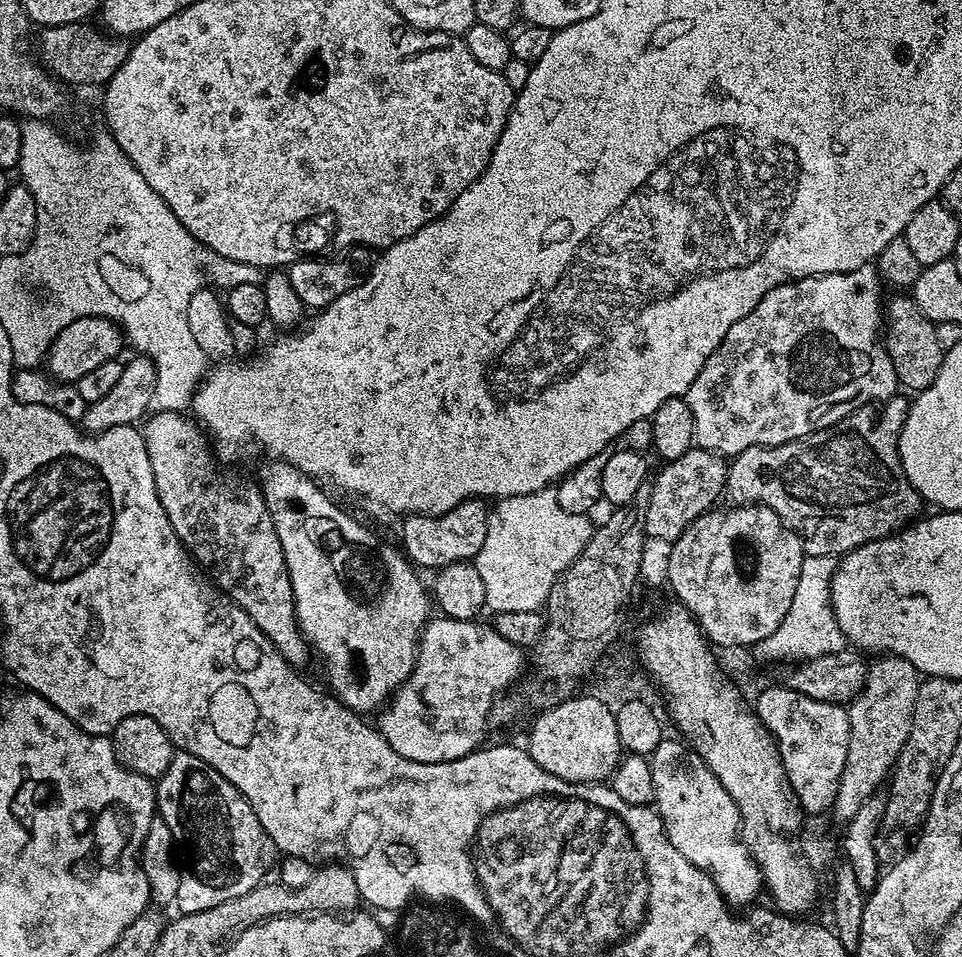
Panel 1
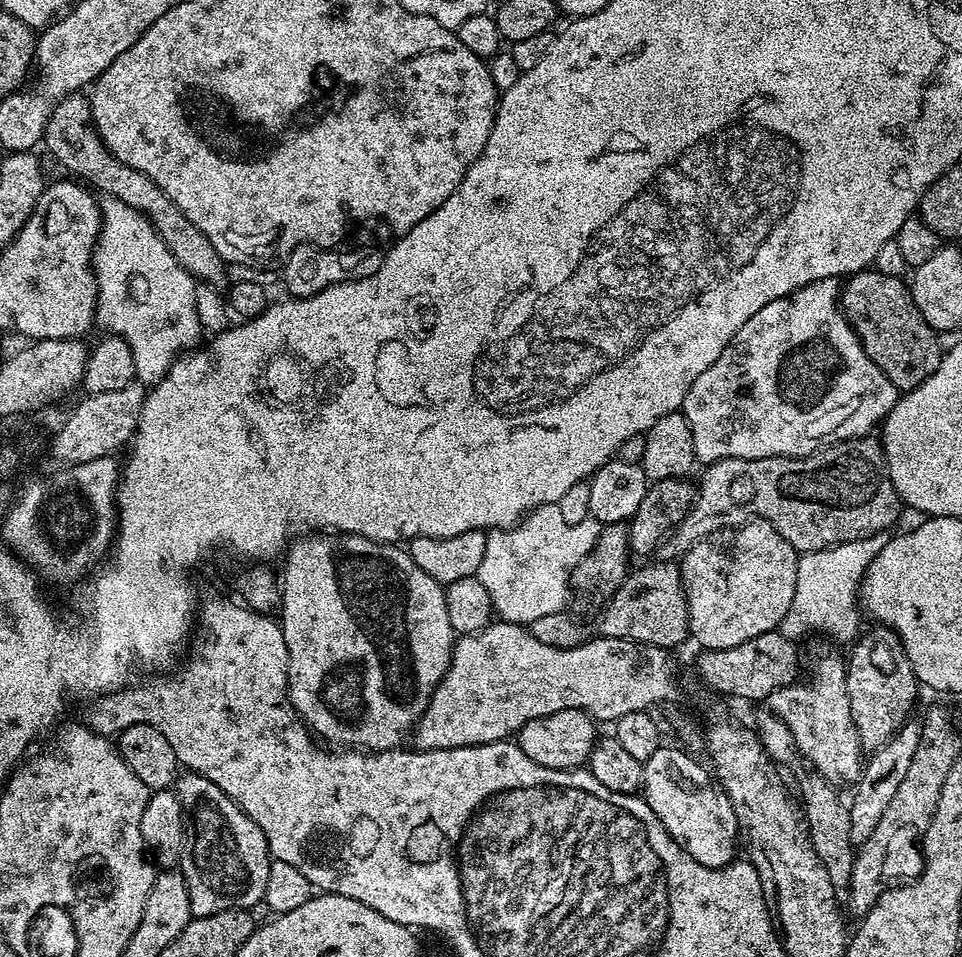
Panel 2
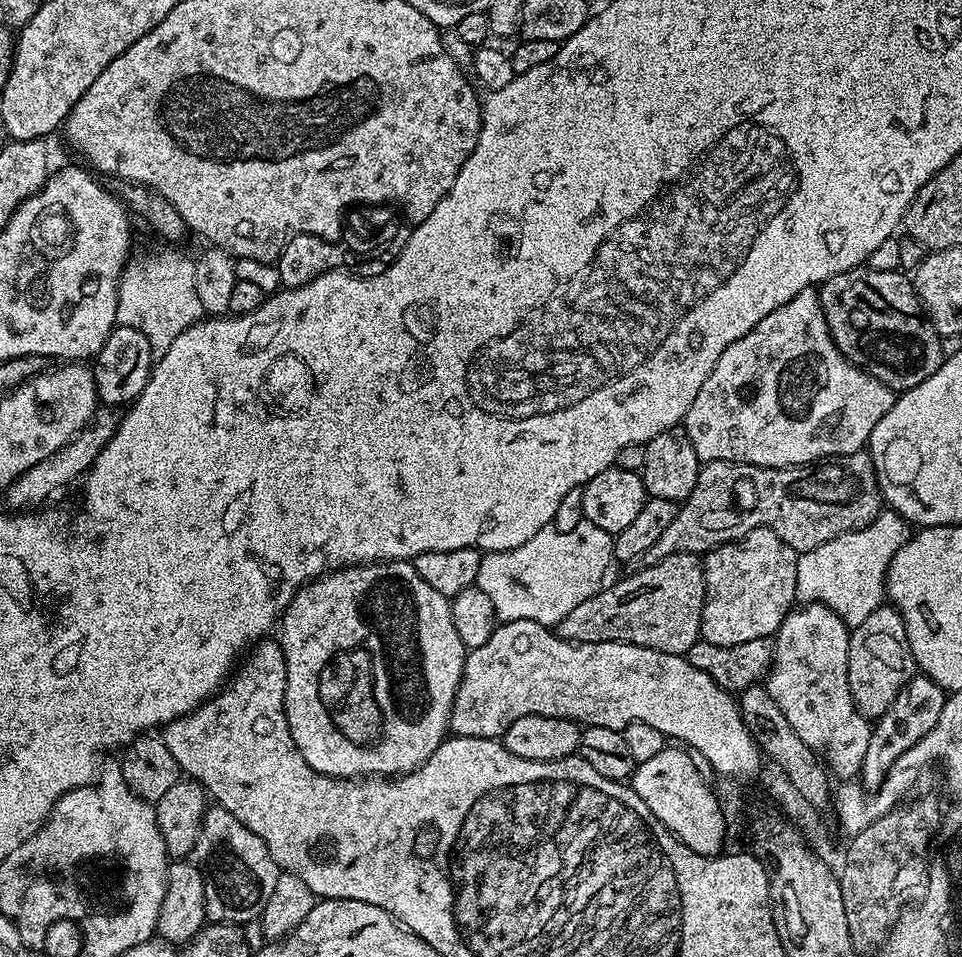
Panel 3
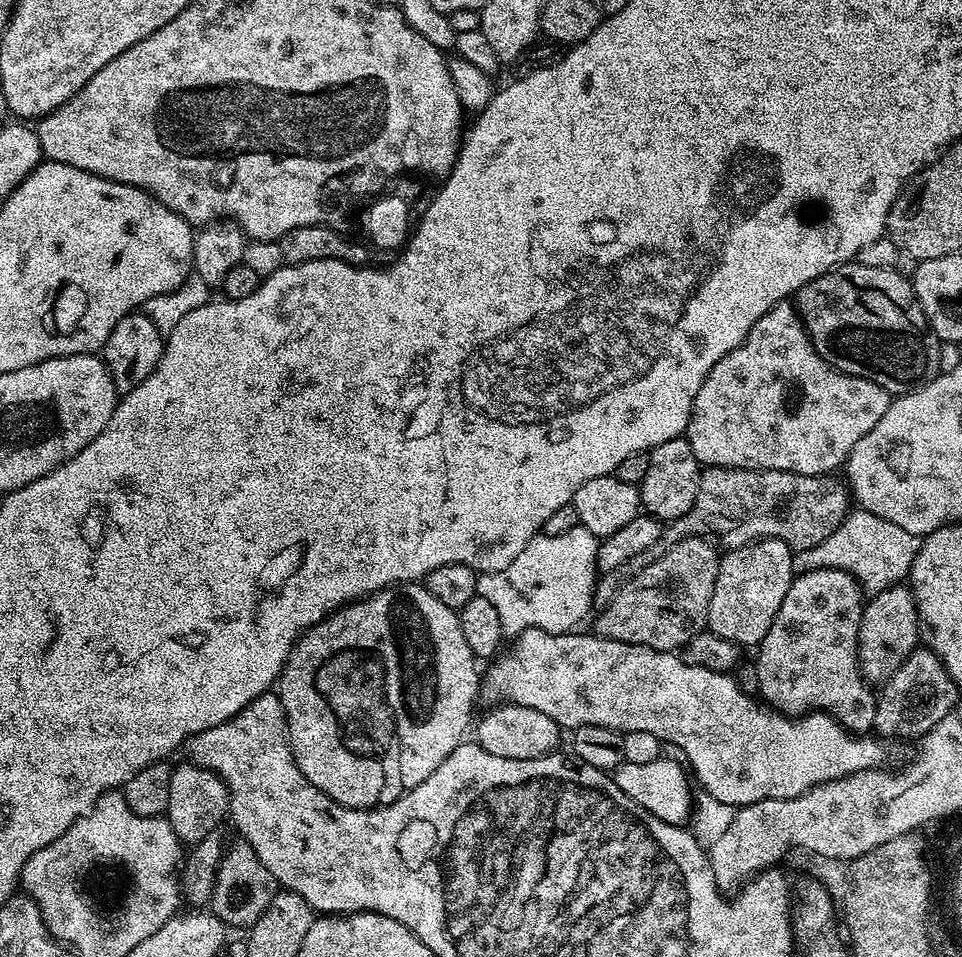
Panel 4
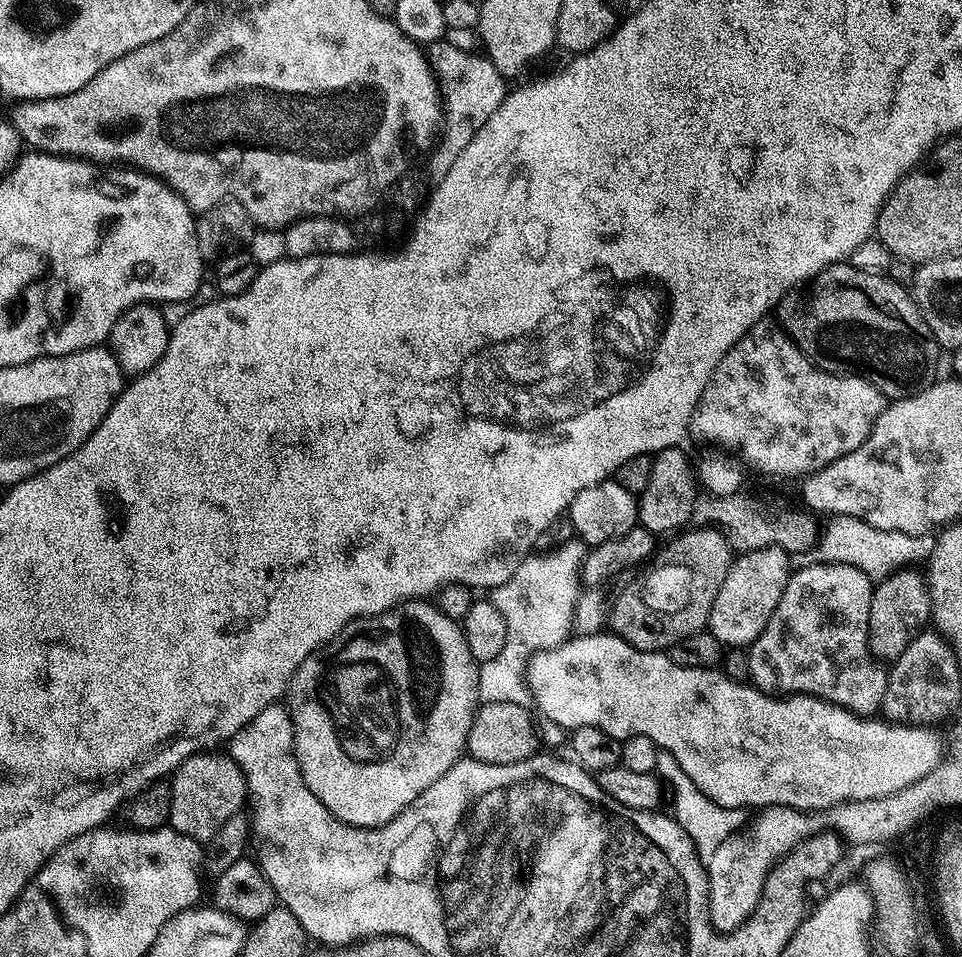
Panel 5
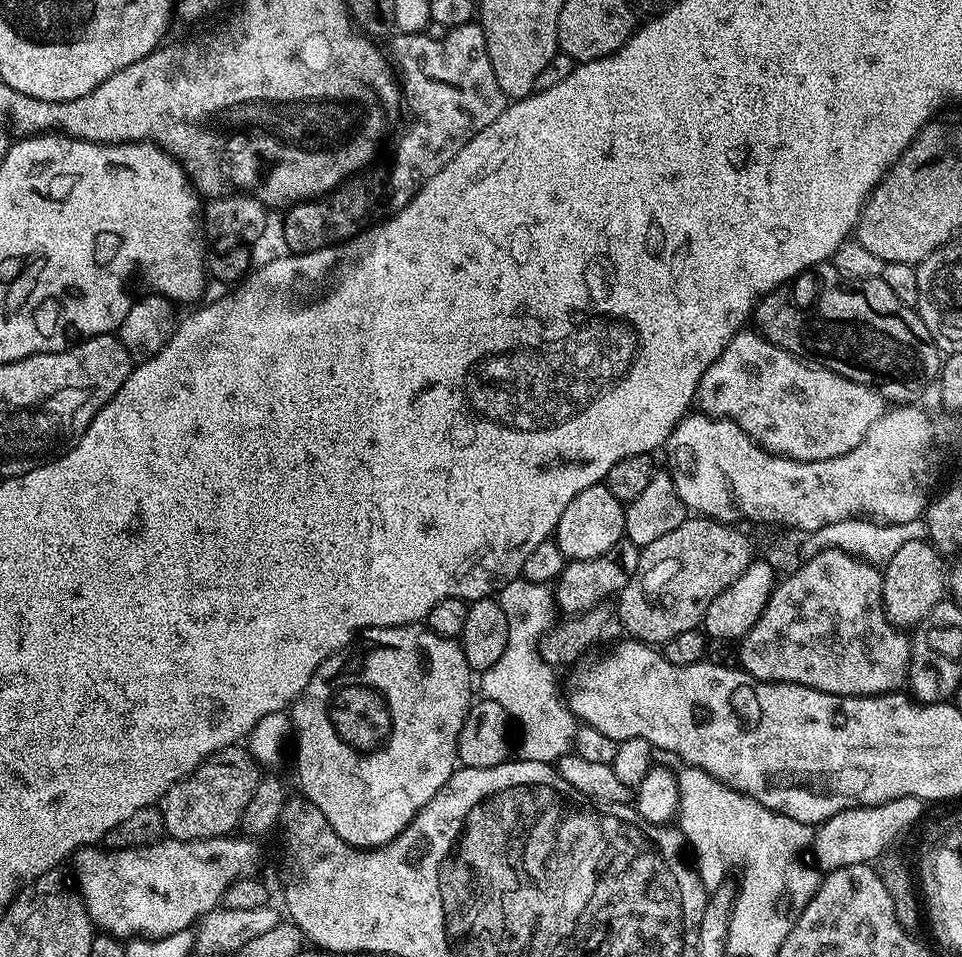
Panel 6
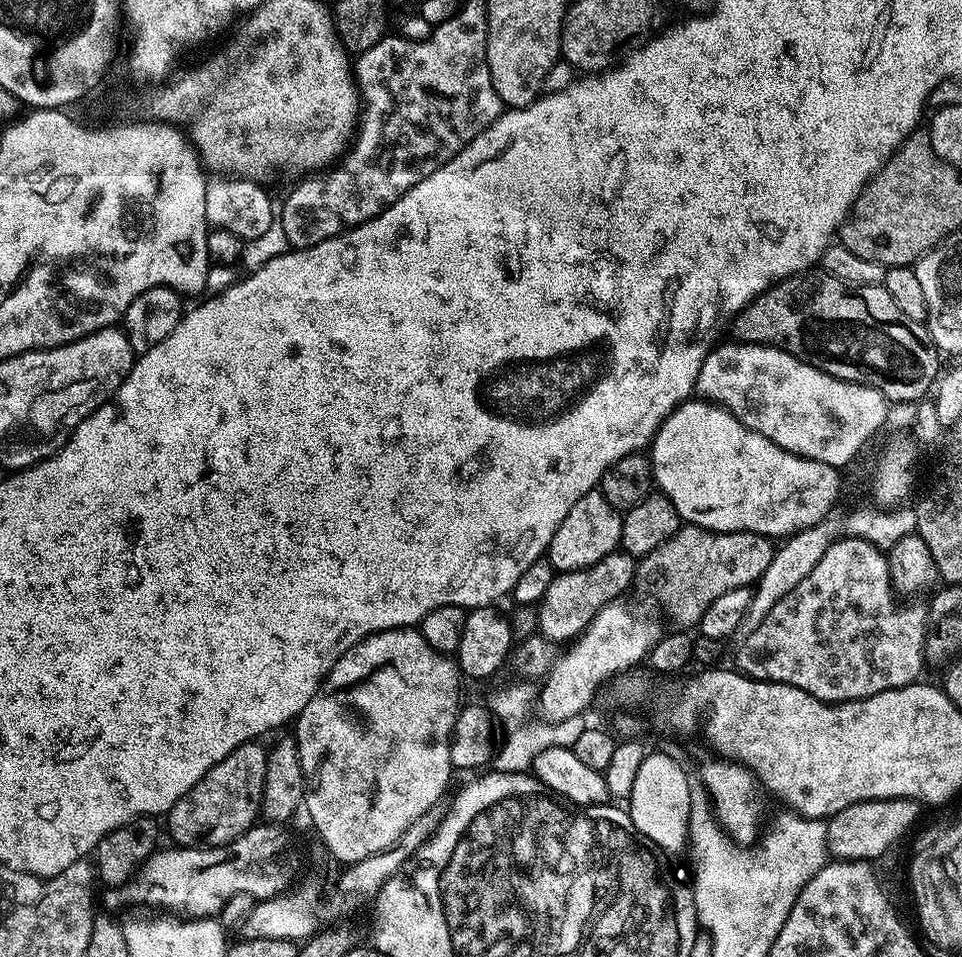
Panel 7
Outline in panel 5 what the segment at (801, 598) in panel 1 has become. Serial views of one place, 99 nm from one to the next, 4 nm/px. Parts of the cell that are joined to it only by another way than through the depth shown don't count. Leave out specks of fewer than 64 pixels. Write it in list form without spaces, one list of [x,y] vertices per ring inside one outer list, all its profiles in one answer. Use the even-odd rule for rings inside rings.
[[[838,516],[827,521],[828,525],[823,525],[822,531],[819,533],[816,545],[813,548],[806,550],[805,552],[794,552],[791,553],[790,556],[790,564],[793,569],[797,568],[805,568],[806,566],[810,566],[811,564],[849,564],[850,566],[854,566],[858,570],[862,570],[866,573],[867,576],[870,577],[874,582],[879,582],[884,579],[884,577],[889,576],[892,572],[899,572],[901,568],[911,565],[912,560],[920,560],[920,562],[927,561],[928,557],[931,556],[932,551],[936,549],[936,536],[933,535],[932,532],[923,532],[922,534],[918,534],[917,536],[911,536],[910,534],[902,534],[901,532],[895,532],[894,530],[878,530],[874,526],[870,526],[870,522],[862,522],[858,518],[854,518],[853,516]]]

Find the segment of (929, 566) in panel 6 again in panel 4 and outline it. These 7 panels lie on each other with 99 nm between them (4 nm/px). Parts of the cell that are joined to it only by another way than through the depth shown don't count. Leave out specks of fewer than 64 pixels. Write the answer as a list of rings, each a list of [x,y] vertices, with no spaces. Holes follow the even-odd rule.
[[[903,583],[895,584],[875,593],[865,603],[864,613],[858,630],[858,658],[860,673],[873,686],[883,685],[906,662],[910,653],[915,652],[920,640],[920,619],[916,613],[916,601]]]

